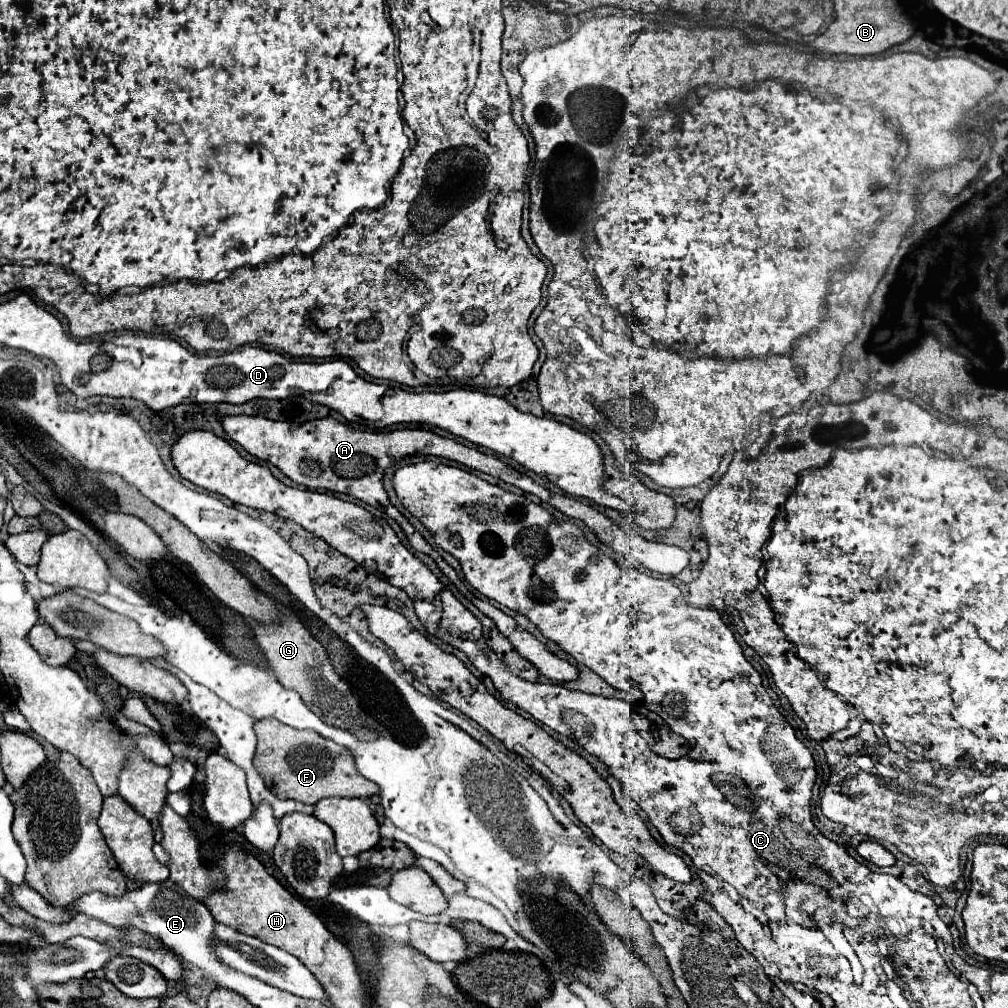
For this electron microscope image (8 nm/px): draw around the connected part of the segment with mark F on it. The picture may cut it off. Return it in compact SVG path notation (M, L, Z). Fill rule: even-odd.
M264 718L254 724L258 736L258 748L254 766L264 778L266 786L278 798L292 798L304 804L316 804L322 798L370 798L378 794L376 784L360 776L354 764L354 756L340 744L320 736L312 730L296 730L284 726L274 718Z

